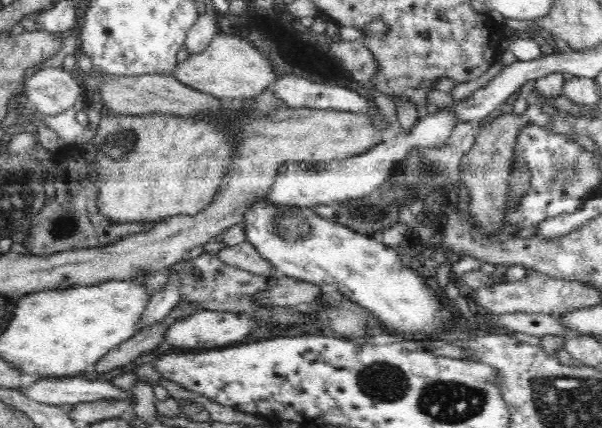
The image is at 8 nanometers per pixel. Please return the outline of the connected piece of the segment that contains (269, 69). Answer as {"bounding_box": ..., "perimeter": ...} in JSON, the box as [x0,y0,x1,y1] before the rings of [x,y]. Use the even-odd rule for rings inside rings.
{"bounding_box":[173,33,279,100],"perimeter":[[[217,33],[213,41],[195,55],[177,63],[173,77],[196,91],[227,100],[253,100],[273,85],[279,77],[273,61],[242,36]]]}

